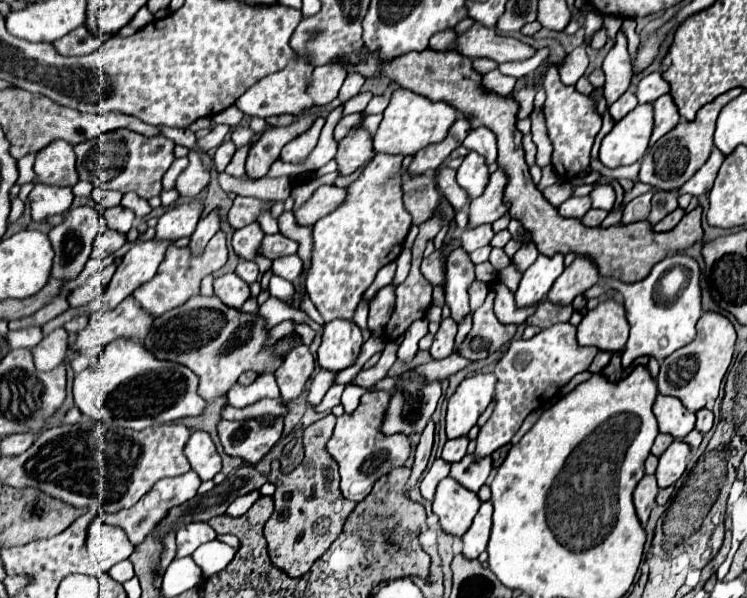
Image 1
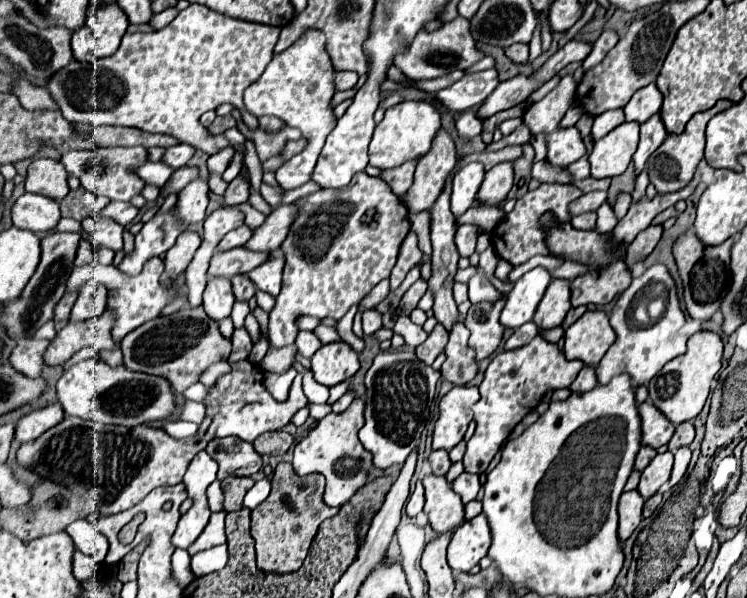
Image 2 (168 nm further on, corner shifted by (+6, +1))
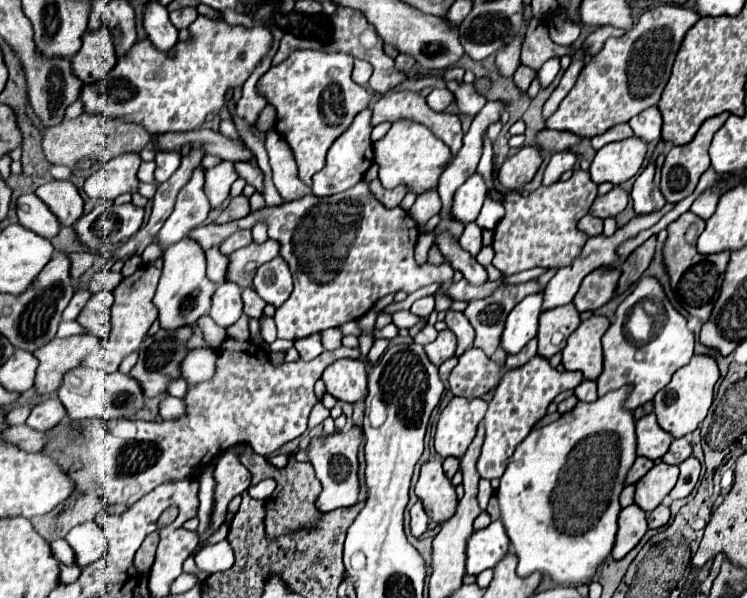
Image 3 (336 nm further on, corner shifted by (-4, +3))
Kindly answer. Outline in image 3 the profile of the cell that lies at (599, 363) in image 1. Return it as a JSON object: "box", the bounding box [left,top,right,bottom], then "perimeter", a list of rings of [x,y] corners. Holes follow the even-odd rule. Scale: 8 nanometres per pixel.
{"box":[574,380,598,402],"perimeter":[[[584,380],[576,390],[574,390],[574,396],[582,402],[594,402],[598,396],[596,396],[596,382],[592,380]]]}

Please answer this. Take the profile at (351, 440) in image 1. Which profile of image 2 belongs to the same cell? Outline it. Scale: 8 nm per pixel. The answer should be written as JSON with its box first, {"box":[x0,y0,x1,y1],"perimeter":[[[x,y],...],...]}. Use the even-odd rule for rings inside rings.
{"box":[292,398,374,506],"perimeter":[[[356,398],[346,412],[342,412],[342,414],[330,412],[328,416],[324,416],[318,422],[318,426],[306,438],[302,438],[294,446],[292,466],[298,474],[320,472],[326,476],[324,502],[328,506],[346,504],[356,494],[356,490],[368,482],[368,470],[374,468],[372,454],[368,450],[364,450],[364,446],[358,440],[358,428],[364,422],[364,406],[366,406],[366,402],[362,398]]]}

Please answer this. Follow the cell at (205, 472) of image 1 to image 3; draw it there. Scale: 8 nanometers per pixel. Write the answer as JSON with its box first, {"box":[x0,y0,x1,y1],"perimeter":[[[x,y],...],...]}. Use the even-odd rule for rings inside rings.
{"box":[198,466,214,534],"perimeter":[[[208,466],[202,474],[200,474],[200,510],[198,510],[198,518],[200,518],[200,526],[198,526],[198,534],[202,534],[202,530],[206,530],[206,514],[210,514],[210,498],[214,494],[214,476],[212,476],[212,466]]]}

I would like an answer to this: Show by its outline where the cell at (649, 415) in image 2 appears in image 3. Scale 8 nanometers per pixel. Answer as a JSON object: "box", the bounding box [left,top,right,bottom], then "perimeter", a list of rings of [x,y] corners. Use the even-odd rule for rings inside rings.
{"box":[636,414,672,462],"perimeter":[[[648,414],[636,422],[636,444],[638,444],[638,456],[644,456],[656,462],[668,452],[672,438],[664,434],[654,414]]]}

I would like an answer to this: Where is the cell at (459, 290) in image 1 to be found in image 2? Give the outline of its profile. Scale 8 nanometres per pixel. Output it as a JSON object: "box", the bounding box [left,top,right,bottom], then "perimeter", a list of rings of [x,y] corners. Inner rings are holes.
{"box":[442,320,476,386],"perimeter":[[[458,320],[450,328],[450,342],[446,346],[448,360],[442,364],[442,376],[458,386],[468,384],[476,376],[476,362],[474,354],[468,348],[468,328],[464,326],[464,320]]]}

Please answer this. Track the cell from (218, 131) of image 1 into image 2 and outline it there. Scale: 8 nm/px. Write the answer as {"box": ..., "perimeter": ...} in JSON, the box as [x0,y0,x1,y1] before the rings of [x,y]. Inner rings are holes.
{"box":[164,142,196,170],"perimeter":[[[180,142],[180,144],[176,144],[176,146],[172,146],[172,148],[166,150],[166,154],[164,154],[164,162],[176,170],[176,168],[186,166],[186,162],[194,156],[194,152],[196,152],[196,148],[194,148],[192,144]]]}

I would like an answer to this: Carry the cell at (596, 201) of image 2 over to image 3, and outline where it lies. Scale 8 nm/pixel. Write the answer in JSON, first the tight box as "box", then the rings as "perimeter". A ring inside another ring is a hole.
{"box":[590,186,628,218],"perimeter":[[[614,186],[608,194],[604,196],[598,196],[590,208],[590,214],[596,216],[596,218],[612,218],[612,216],[618,216],[628,204],[628,194],[620,188],[620,186]]]}

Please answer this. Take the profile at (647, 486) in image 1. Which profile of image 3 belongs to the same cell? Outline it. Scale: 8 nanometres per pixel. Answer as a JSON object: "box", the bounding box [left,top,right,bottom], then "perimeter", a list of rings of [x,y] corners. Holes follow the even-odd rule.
{"box":[612,506,646,560],"perimeter":[[[628,506],[618,516],[618,534],[612,548],[612,560],[622,560],[646,534],[646,512],[638,510],[638,506]]]}

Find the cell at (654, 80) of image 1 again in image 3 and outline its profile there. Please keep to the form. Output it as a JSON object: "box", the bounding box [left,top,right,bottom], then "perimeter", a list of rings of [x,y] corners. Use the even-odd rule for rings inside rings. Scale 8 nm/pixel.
{"box":[628,106,662,142],"perimeter":[[[652,106],[650,110],[644,110],[642,114],[634,116],[628,124],[634,130],[634,136],[638,136],[640,140],[644,140],[644,142],[660,140],[662,116],[658,114],[658,108],[656,106]]]}

